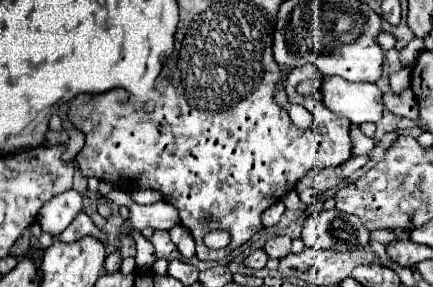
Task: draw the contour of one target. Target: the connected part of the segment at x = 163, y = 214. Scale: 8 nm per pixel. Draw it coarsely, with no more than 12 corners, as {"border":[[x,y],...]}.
{"border":[[116,189],[103,196],[126,206],[130,217],[126,231],[146,227],[170,231],[180,215],[170,203],[136,205],[130,194]]}

